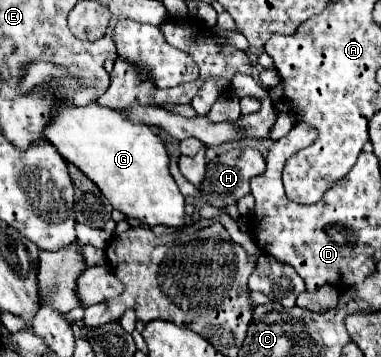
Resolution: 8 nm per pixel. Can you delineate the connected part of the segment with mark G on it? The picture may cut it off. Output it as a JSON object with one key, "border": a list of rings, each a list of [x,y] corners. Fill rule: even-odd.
{"border":[[[91,102],[83,108],[73,108],[69,104],[61,104],[57,108],[57,114],[53,116],[53,122],[45,130],[47,140],[57,148],[57,152],[71,164],[75,164],[85,176],[89,176],[103,196],[111,202],[111,206],[119,212],[123,212],[127,218],[137,218],[149,226],[163,224],[171,228],[183,228],[193,224],[193,218],[185,212],[185,198],[179,192],[171,172],[169,172],[169,156],[165,150],[163,140],[153,132],[151,126],[145,124],[133,124],[127,120],[125,114],[103,108],[97,102]]]}

